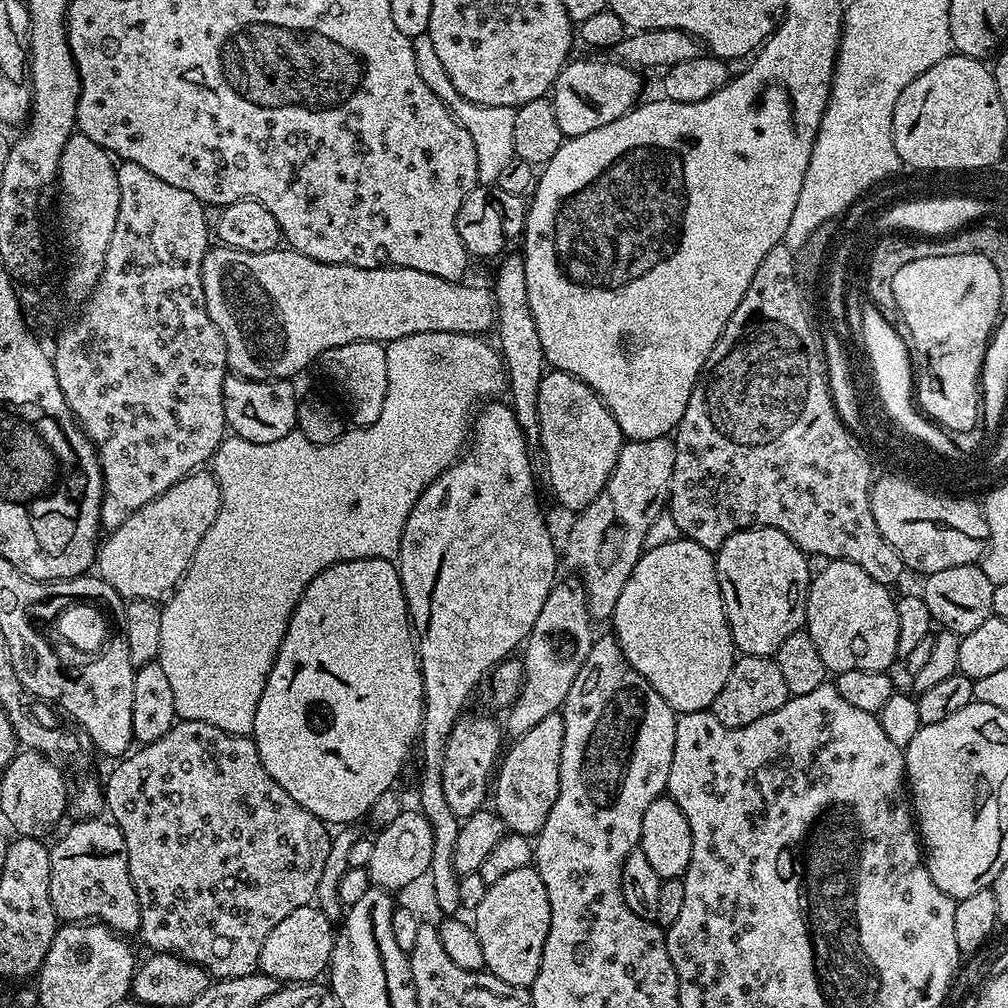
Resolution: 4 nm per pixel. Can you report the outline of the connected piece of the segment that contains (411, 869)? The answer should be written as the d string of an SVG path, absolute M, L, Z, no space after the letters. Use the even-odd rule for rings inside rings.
M406 808L392 823L373 837L372 845L374 849L367 866L369 883L373 887L384 889L384 891L398 892L398 890L427 875L434 848L433 828L423 812L414 808L413 810Z

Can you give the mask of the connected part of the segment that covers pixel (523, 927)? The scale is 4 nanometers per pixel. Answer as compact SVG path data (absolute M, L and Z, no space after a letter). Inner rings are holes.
M535 867L510 870L510 874L488 885L486 898L478 902L474 916L478 942L482 942L484 968L502 978L502 982L510 982L510 986L531 989L534 978L538 978L538 966L542 966L542 950L546 946L546 934L550 930L550 898L546 898L546 886Z

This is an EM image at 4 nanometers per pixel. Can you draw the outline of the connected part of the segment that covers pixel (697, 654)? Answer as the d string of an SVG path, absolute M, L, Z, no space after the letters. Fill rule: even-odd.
M675 539L657 548L649 547L640 557L630 578L626 578L626 586L622 586L622 594L618 594L618 606L614 606L610 617L610 632L616 637L626 662L662 694L673 712L702 712L711 709L718 690L730 678L734 659L732 631L724 613L713 549L698 546L693 540Z

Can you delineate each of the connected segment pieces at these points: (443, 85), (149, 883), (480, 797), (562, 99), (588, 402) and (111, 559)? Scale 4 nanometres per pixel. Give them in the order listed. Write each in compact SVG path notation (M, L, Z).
M428 35L411 37L414 50L414 62L418 66L418 74L422 74L422 82L434 90L434 94L452 112L452 116L474 138L474 150L478 154L478 181L495 182L498 174L502 174L511 160L516 159L514 150L514 114L515 108L506 106L482 106L462 98L462 94L454 88L454 82L450 82L450 74L442 67L442 61L434 51L434 42L430 42Z
M180 720L172 725L170 731L161 740L156 740L153 744L145 744L137 747L135 750L137 751L136 753L133 751L121 759L125 760L109 774L108 781L106 779L103 781L102 787L104 790L104 803L106 805L107 815L110 817L112 823L118 826L118 830L122 830L122 838L126 842L126 858L128 859L128 869L130 870L130 882L134 882L134 894L138 894L138 910L140 911L139 939L144 939L149 944L149 949L152 952L172 952L176 956L181 956L183 960L189 960L198 966L202 966L207 970L209 977L218 980L242 978L246 974L259 969L264 936L270 934L270 930L274 930L274 926L278 926L278 922L282 922L282 918L286 918L292 911L298 910L307 904L312 904L315 901L318 882L322 882L322 869L326 866L326 858L330 858L332 836L330 835L329 825L325 824L324 821L317 818L314 814L310 814L310 810L306 810L298 802L294 802L294 798L290 798L290 794L286 794L286 790L282 790L282 786L278 786L278 782L274 782L274 778L270 778L270 774L258 754L258 746L252 736L235 736L226 730L218 730L218 726L210 726L210 722Z
M465 714L458 718L458 722L454 722L454 730L450 730L450 742L446 742L446 762L442 762L442 790L454 815L463 818L485 807L484 799L487 796L489 799L490 785L502 756L505 738L505 729L501 725L499 728L492 716Z
M612 58L604 61L576 59L569 59L564 65L550 93L558 127L566 138L590 134L590 130L598 130L598 126L606 126L622 118L641 99L641 73L637 69L628 68Z
M545 371L538 386L538 422L548 484L557 502L578 514L606 486L626 437L600 395L569 372Z
M208 470L190 473L103 537L98 548L98 575L110 582L125 601L159 601L167 597L183 580L198 550L198 542L214 526L219 509L220 483L215 475Z

